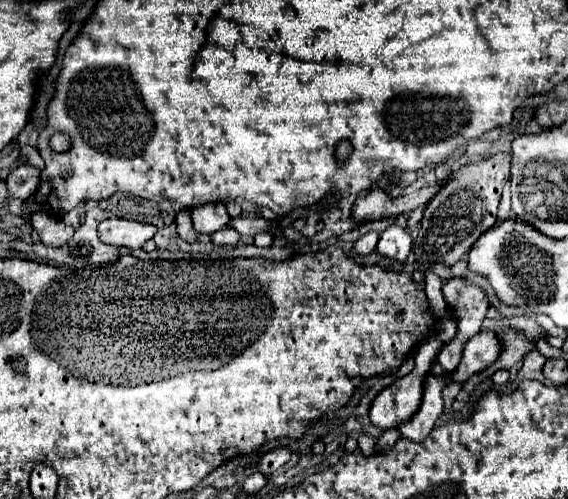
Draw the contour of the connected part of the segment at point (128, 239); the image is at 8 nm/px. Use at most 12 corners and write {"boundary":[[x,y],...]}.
{"boundary":[[124,218],[98,226],[104,244],[142,248],[156,226]]}

